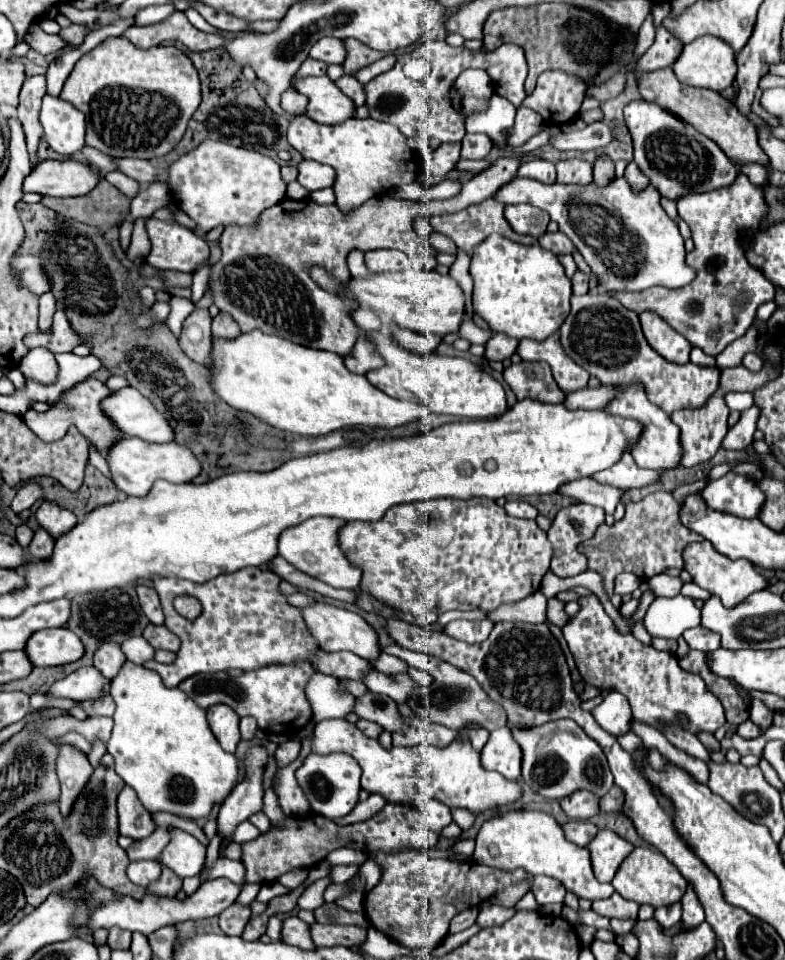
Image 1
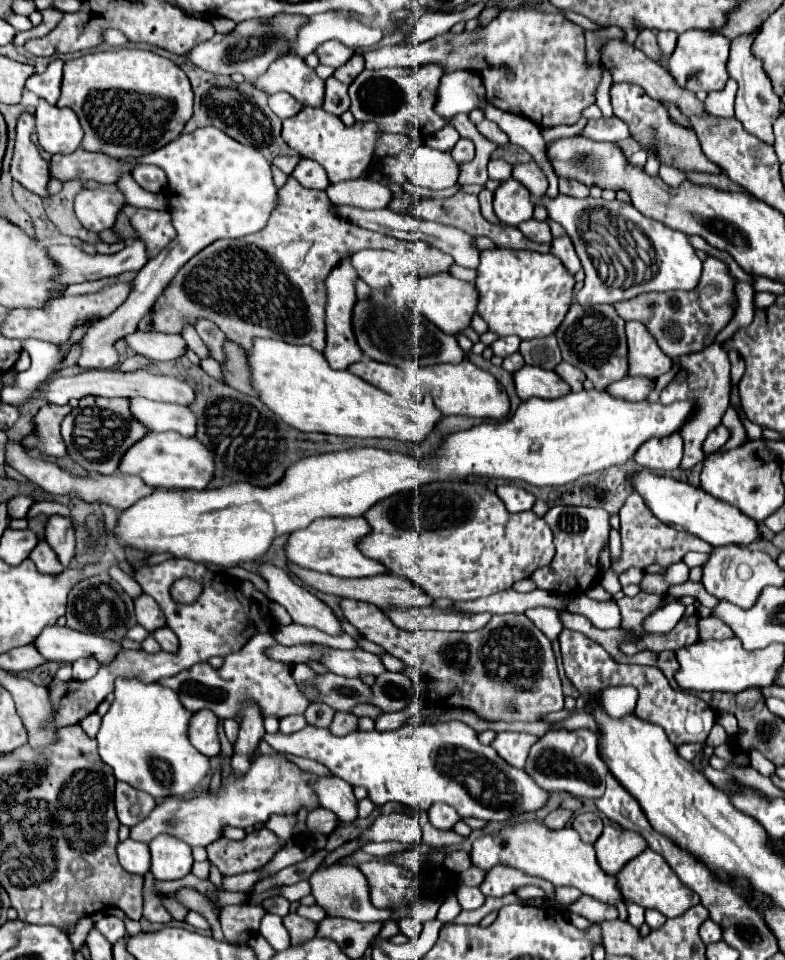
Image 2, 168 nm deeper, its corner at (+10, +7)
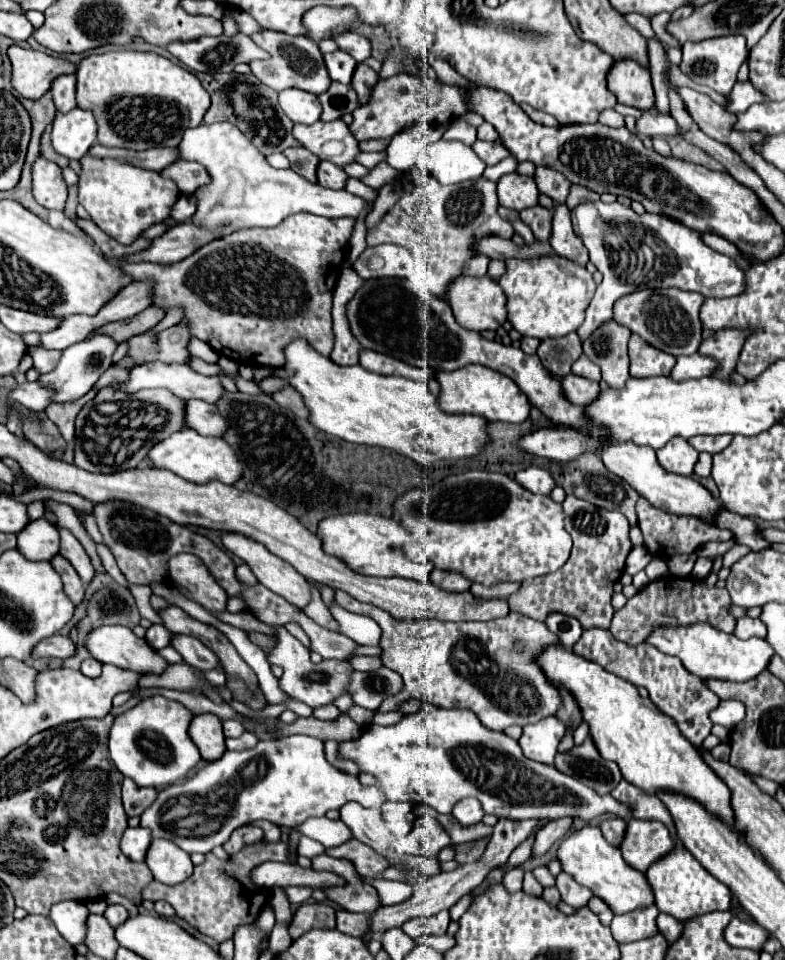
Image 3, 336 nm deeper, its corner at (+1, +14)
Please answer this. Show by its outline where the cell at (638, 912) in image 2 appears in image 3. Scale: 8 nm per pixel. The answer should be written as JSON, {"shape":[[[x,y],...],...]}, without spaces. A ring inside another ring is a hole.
{"shape":[[[648,905],[624,915],[616,915],[610,923],[612,935],[618,937],[618,943],[630,943],[630,941],[652,937],[658,931],[656,927],[658,913],[660,911],[654,905]]]}

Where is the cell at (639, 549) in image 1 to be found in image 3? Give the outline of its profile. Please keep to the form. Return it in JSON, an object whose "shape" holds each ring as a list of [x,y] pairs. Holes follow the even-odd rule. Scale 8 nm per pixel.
{"shape":[[[640,497],[636,501],[636,515],[638,515],[638,527],[644,535],[644,547],[654,555],[654,557],[662,557],[662,559],[670,559],[674,555],[682,555],[682,553],[694,553],[696,549],[700,549],[704,543],[708,541],[728,541],[732,539],[732,533],[728,529],[718,529],[716,525],[708,525],[702,523],[696,517],[678,517],[678,515],[670,515],[654,505],[650,505],[644,497]]]}

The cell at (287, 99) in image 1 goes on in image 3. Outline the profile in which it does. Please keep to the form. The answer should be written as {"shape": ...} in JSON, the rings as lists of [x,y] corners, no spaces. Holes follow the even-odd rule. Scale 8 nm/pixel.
{"shape":[[[284,89],[278,93],[282,111],[294,123],[314,123],[320,119],[320,101],[316,95],[300,89]]]}

